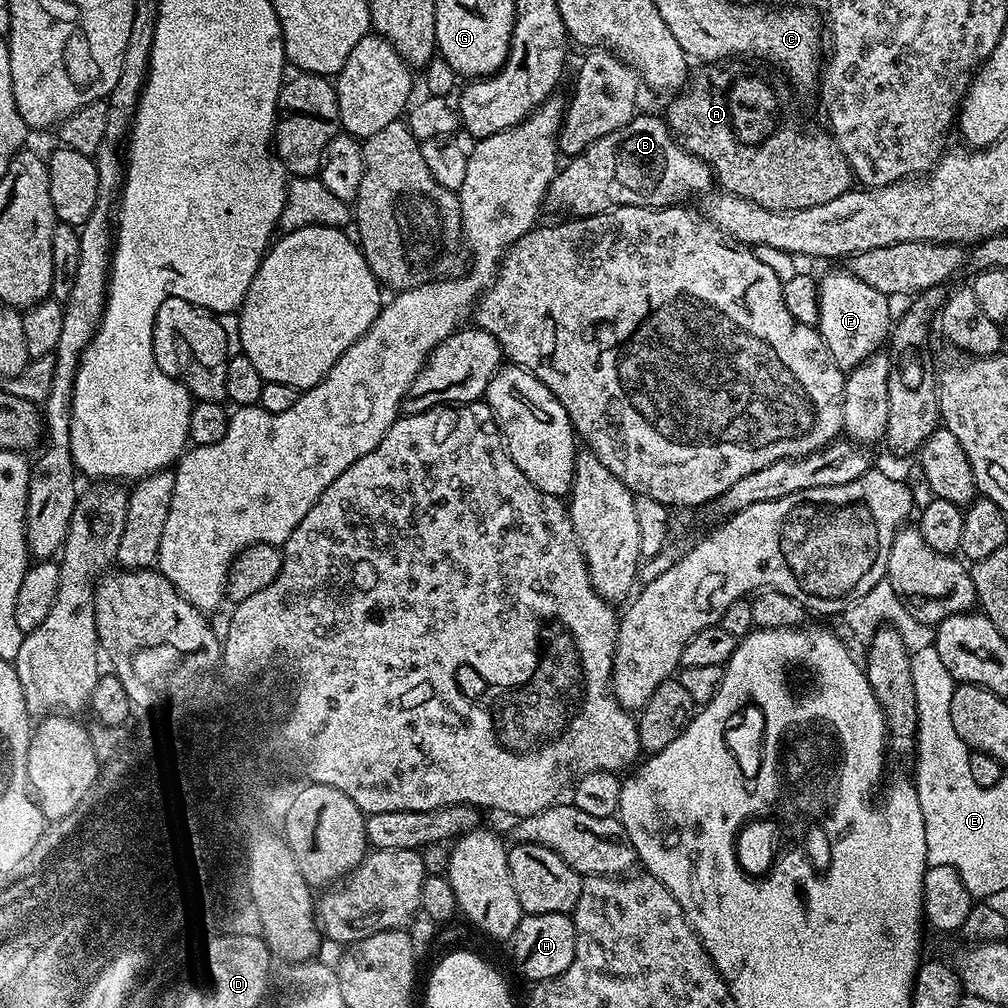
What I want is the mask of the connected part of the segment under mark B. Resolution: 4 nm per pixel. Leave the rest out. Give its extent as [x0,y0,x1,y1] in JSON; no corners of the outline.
[546,116,714,218]

